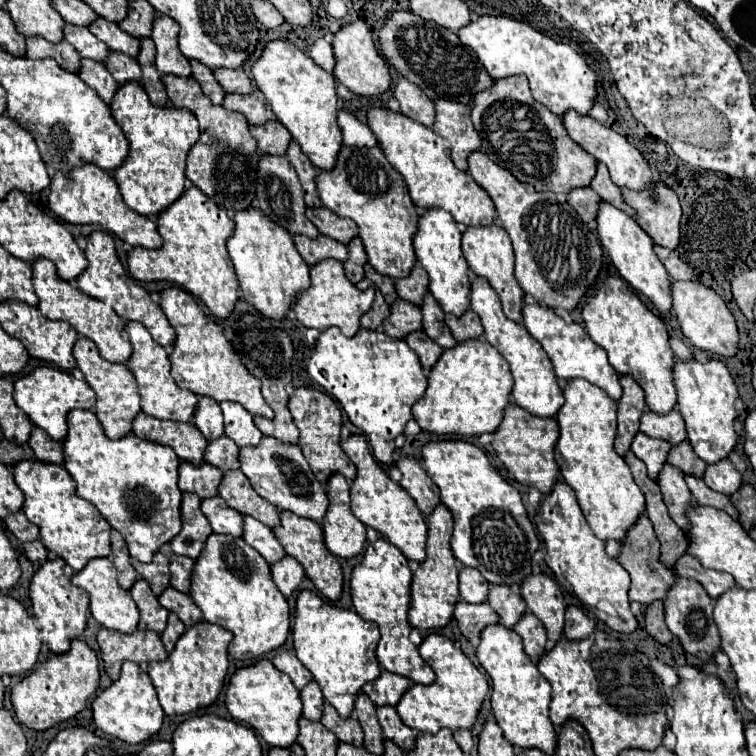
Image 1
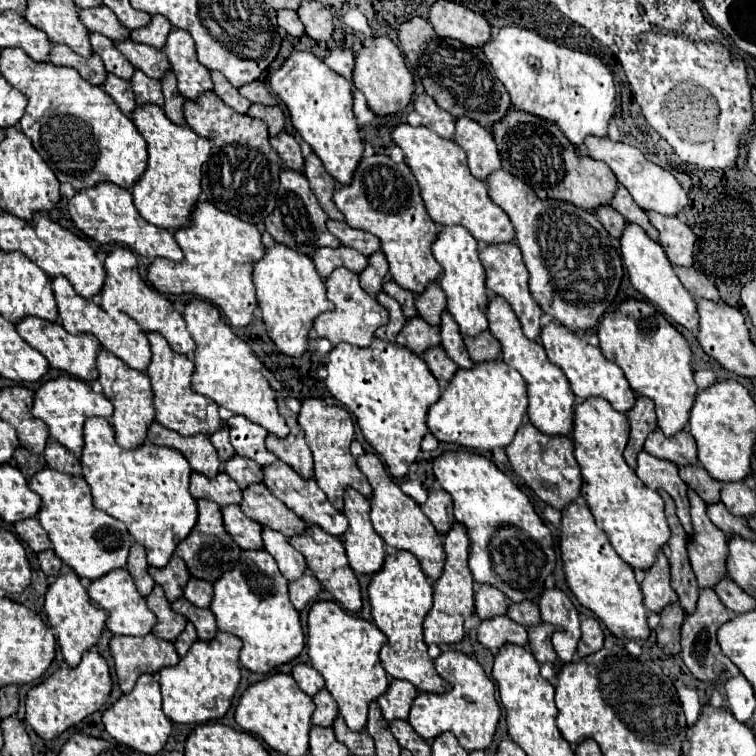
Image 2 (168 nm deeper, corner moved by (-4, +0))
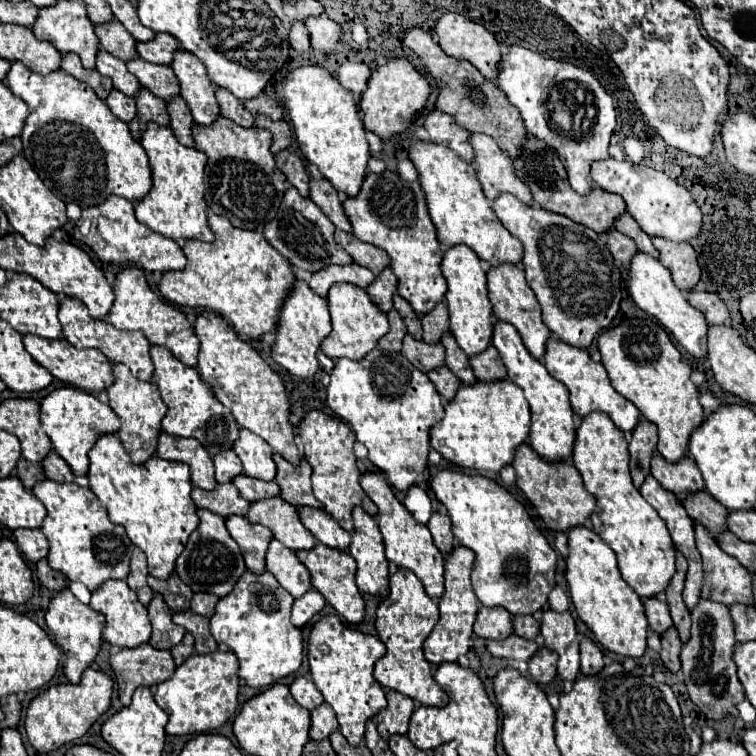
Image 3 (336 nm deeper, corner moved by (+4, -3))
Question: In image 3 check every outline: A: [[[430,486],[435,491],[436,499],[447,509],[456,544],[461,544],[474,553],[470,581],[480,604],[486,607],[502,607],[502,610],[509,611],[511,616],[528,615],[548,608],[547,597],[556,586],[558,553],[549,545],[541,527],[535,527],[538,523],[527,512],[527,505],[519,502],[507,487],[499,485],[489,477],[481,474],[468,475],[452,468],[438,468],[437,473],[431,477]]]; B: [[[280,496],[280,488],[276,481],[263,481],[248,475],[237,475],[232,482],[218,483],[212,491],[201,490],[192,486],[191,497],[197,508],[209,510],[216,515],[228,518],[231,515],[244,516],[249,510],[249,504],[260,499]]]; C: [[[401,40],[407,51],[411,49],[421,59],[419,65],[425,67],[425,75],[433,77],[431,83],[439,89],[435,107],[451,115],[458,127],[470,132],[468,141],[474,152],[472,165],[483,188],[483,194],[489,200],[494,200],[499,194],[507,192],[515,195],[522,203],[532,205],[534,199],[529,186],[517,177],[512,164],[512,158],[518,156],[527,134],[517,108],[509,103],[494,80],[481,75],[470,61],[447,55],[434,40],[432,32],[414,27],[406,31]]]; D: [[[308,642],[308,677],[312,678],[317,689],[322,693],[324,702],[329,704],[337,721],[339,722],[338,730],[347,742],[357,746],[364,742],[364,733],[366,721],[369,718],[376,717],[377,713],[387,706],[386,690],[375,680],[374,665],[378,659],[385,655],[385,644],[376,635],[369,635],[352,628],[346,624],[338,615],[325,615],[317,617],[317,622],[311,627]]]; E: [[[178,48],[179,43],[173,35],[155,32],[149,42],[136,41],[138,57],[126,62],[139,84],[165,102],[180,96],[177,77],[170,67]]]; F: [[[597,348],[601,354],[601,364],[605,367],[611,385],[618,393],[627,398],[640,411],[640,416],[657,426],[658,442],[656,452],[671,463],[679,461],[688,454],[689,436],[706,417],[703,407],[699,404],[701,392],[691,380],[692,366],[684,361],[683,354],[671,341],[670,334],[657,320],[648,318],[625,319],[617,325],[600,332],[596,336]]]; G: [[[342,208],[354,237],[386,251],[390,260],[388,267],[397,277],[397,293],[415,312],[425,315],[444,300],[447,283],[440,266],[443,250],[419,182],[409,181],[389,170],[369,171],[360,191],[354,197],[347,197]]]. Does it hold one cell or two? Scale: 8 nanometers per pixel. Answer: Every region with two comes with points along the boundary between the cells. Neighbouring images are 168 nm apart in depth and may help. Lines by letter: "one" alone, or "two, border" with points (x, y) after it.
A: one
B: two, border (232, 481), (232, 485), (250, 503)
C: two, border (470, 133), (480, 132), (488, 134), (511, 158)
D: one
E: two, border (138, 56), (148, 62), (157, 62), (169, 66)
F: one
G: one

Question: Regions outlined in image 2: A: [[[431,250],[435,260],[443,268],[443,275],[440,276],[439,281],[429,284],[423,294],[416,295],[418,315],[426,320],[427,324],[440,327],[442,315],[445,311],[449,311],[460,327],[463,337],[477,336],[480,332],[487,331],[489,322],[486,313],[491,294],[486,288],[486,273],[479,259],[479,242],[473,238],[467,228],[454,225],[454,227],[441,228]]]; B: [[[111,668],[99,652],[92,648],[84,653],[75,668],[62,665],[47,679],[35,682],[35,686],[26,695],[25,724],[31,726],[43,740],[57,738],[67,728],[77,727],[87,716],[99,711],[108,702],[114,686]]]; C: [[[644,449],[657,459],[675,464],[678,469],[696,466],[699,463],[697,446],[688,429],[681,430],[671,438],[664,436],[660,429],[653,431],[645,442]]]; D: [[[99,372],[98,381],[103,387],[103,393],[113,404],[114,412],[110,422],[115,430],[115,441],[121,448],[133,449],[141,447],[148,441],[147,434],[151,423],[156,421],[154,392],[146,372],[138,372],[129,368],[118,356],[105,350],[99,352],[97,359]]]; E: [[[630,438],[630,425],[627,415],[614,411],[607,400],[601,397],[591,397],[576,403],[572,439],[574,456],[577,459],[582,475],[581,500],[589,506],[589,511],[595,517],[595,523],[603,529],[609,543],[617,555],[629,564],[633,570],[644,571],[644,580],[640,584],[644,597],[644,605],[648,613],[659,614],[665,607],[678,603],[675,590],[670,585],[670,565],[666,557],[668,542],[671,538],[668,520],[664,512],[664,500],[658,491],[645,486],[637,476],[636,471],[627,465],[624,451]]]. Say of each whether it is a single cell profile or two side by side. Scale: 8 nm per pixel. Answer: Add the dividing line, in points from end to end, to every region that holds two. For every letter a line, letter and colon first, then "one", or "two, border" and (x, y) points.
A: two, border (438, 281), (440, 288), (446, 296), (447, 310)
B: one
C: one
D: one
E: two, border (664, 552), (656, 558), (648, 569), (643, 570)

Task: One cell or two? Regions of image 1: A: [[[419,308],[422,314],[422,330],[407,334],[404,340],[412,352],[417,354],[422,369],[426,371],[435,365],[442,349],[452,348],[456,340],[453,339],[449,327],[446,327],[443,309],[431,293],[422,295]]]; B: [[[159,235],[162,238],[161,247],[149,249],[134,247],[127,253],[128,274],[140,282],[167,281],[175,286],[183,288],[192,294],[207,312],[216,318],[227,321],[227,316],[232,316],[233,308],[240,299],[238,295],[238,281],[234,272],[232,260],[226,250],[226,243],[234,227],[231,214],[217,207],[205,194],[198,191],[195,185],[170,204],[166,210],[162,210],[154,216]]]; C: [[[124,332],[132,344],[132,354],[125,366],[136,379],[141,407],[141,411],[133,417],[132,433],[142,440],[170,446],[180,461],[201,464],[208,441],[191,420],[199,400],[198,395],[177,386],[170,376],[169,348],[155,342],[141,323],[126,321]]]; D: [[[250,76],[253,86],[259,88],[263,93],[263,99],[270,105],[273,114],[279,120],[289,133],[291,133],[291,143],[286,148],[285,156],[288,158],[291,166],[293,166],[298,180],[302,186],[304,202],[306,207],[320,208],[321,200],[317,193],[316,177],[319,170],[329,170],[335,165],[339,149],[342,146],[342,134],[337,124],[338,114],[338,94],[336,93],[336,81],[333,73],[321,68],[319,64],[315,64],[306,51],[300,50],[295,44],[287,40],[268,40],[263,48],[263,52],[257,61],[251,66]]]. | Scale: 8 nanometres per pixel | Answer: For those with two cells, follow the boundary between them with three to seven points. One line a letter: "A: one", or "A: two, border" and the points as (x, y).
A: two, border (422, 329), (432, 339), (442, 348)
B: one
C: two, border (141, 411), (159, 419), (190, 420)
D: two, border (292, 138), (300, 147), (302, 153), (318, 170)

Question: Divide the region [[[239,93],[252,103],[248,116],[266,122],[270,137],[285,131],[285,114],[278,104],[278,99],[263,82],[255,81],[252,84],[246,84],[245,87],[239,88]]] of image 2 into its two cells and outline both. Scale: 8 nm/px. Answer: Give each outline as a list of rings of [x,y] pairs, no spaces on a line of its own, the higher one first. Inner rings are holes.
[[[260,81],[246,84],[245,87],[239,88],[239,93],[251,103],[262,104],[262,106],[273,106],[278,104],[278,99],[272,95],[271,91],[265,87],[265,84]]]
[[[252,103],[248,110],[248,116],[266,122],[270,137],[280,135],[285,131],[285,114],[279,104],[262,106],[262,104]]]

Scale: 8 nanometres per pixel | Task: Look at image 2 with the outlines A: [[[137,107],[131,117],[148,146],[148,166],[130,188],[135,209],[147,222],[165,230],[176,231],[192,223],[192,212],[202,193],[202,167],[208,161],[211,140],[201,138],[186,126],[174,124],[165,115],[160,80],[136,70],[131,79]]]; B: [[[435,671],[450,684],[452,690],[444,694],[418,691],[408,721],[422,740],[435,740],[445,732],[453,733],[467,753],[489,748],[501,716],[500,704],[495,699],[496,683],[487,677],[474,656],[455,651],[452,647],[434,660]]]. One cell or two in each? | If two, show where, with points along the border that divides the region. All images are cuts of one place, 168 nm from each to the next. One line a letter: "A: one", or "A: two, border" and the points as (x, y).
A: two, border (137, 106), (152, 103), (161, 107)
B: one

